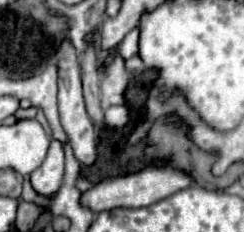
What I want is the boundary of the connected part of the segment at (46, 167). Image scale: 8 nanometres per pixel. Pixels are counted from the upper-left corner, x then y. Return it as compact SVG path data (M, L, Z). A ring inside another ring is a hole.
M51 139L43 165L31 173L33 189L41 195L55 195L63 183L63 165L65 165L63 145L59 145L59 141Z

